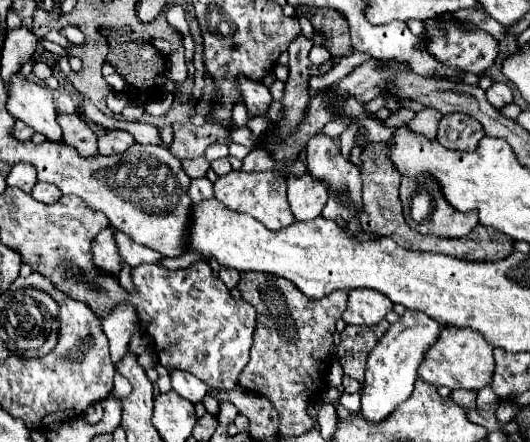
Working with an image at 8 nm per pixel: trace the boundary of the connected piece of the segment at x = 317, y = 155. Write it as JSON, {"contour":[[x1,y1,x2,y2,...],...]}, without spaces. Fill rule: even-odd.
{"contour":[[317,134,307,142,307,168,309,168,311,178,315,178,319,182,325,182,327,188,329,188,329,200,327,200,323,212,321,212,323,218,327,218,327,220,341,218,341,220,349,222,351,218,361,216,361,212,363,212,361,170,351,160,343,158,341,148,331,138]]}

